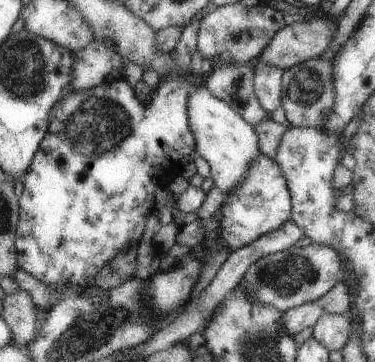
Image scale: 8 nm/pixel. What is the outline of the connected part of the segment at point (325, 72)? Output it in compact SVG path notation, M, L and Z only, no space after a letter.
M326 57L306 60L283 70L282 107L285 109L286 119L292 126L322 128L324 116L332 109L335 100L333 91L333 67Z

